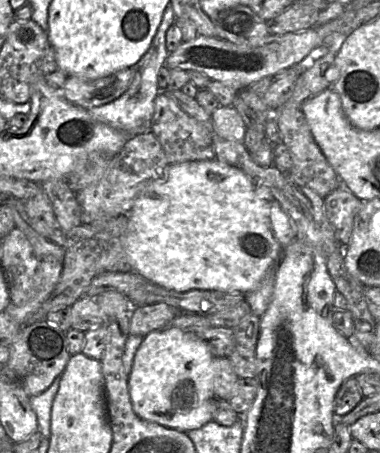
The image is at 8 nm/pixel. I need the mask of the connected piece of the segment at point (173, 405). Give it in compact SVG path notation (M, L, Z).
M167 326L148 333L134 355L128 379L129 395L135 413L143 420L185 433L212 421L215 397L213 360L214 356L207 344L195 332Z

